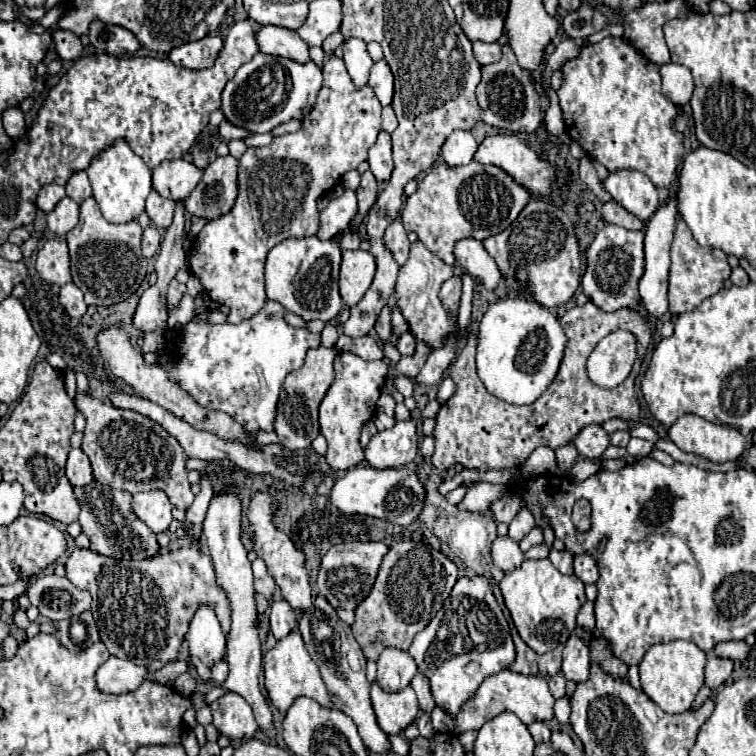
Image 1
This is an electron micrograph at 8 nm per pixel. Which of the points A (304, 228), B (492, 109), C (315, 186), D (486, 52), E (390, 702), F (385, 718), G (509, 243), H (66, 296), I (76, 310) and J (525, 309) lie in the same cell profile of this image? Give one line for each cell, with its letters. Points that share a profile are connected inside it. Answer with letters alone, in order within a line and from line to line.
A C
B
D
E F
G
H I
J

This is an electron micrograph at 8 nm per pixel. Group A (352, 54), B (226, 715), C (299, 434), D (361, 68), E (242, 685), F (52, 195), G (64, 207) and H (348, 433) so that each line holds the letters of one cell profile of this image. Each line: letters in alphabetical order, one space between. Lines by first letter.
A D
B
C
E
F
G
H

